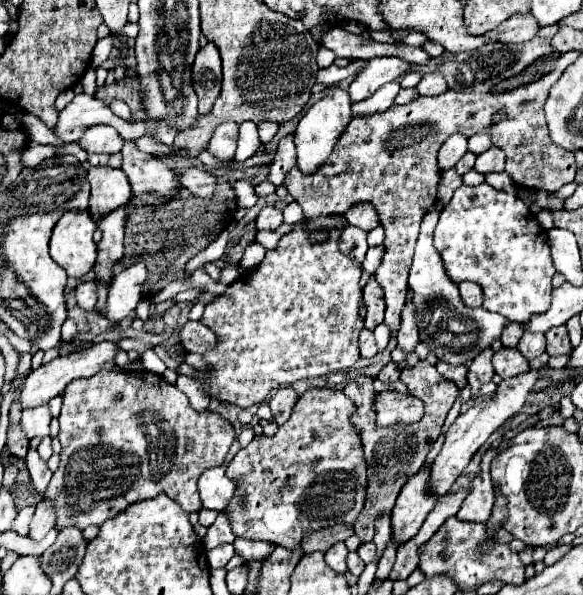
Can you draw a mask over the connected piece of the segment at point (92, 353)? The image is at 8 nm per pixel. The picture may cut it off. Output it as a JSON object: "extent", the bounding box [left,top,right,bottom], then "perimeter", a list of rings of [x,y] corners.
{"extent":[21,342,119,408],"perimeter":[[[97,342],[85,350],[77,350],[73,354],[67,354],[67,356],[59,356],[55,360],[51,360],[49,364],[43,364],[41,368],[33,370],[29,376],[27,376],[27,382],[25,382],[25,388],[21,392],[21,406],[27,408],[27,406],[39,406],[39,404],[45,404],[49,402],[51,398],[59,396],[65,386],[71,382],[71,380],[77,380],[77,378],[89,378],[101,370],[113,370],[115,368],[115,356],[117,356],[117,350],[119,350],[119,344],[115,342]]]}

